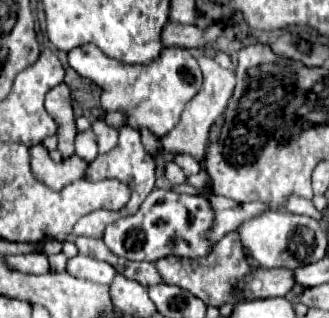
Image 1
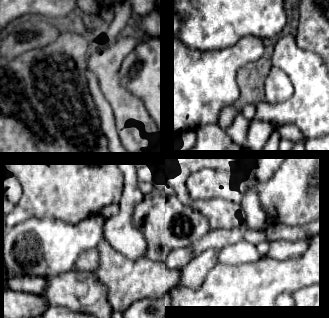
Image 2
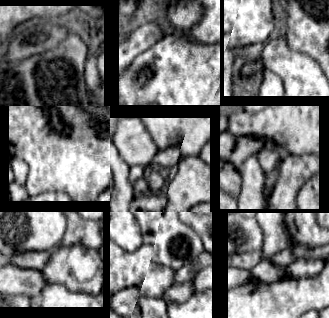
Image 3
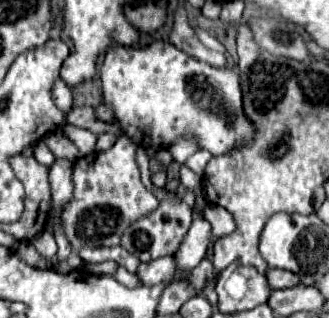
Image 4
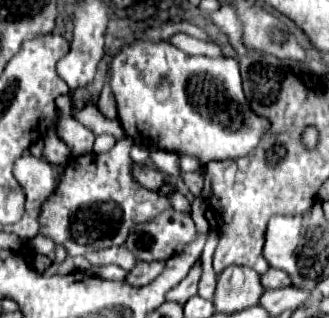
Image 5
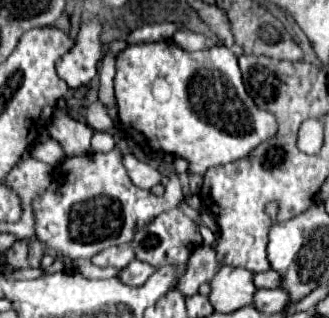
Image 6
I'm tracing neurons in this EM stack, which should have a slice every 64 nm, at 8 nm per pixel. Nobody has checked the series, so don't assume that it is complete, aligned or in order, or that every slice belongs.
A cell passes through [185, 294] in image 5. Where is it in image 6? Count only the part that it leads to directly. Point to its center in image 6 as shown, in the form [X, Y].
[203, 264]

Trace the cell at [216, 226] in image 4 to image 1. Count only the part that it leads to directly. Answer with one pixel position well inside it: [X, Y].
[277, 240]

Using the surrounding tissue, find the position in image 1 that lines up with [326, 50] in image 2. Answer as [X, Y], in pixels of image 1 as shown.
[11, 60]

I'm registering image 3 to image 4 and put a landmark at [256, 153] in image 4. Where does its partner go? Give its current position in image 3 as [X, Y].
[82, 134]

